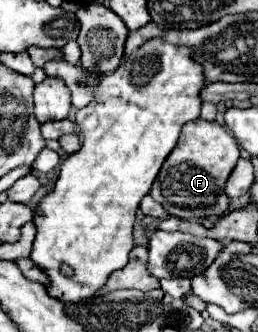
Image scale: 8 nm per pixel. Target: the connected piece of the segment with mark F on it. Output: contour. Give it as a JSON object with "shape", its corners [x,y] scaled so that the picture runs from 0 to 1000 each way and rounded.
{"shape":[[[767,361],[721,373],[698,428],[643,476],[612,536],[589,554],[581,590],[651,633],[659,651],[705,663],[752,657],[853,657],[884,639],[884,590],[868,554],[930,476],[930,446],[899,404],[884,404],[845,367]]]}

